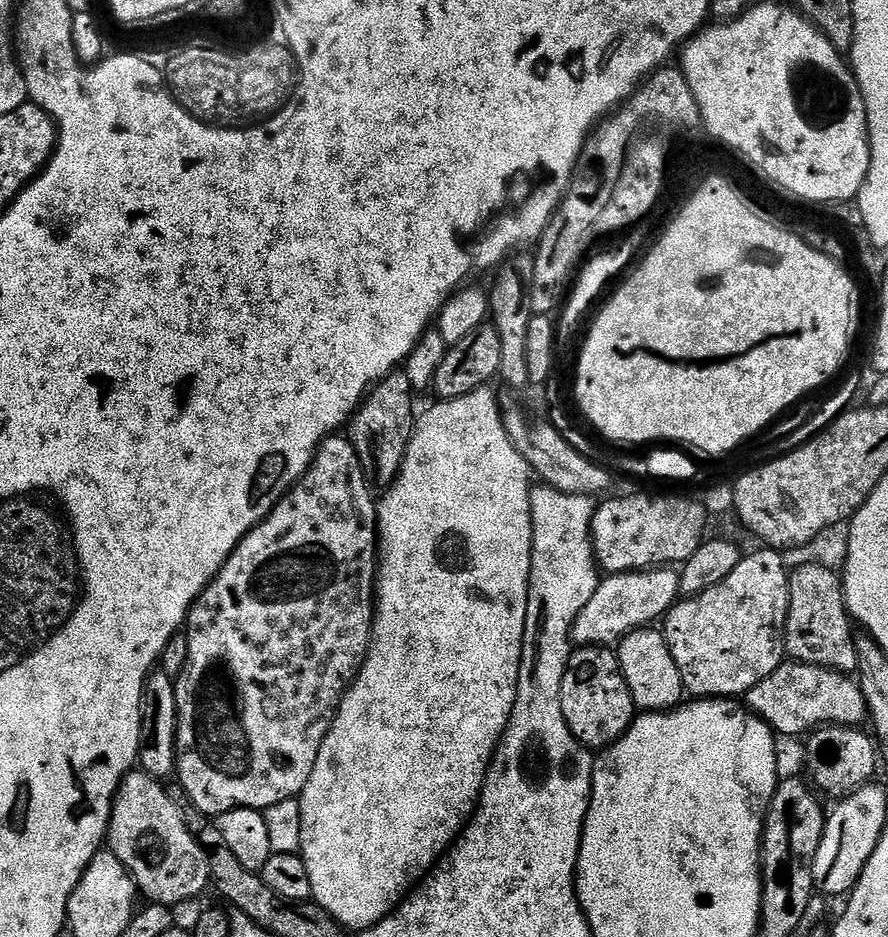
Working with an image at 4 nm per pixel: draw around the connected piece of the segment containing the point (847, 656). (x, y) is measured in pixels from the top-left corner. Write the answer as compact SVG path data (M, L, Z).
M806 564L797 567L788 578L788 621L784 627L784 647L793 661L801 664L828 668L845 674L852 674L860 667L861 653L856 652L856 640L852 637L854 621L848 614L844 601L844 582L839 571L818 564Z

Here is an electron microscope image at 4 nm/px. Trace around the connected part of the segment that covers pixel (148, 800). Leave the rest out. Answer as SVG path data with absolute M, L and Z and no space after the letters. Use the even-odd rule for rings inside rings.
M133 770L124 777L112 817L108 823L107 847L125 865L141 893L157 905L175 906L192 900L210 888L208 854L197 833L188 829L180 808L168 800L165 785L143 770Z

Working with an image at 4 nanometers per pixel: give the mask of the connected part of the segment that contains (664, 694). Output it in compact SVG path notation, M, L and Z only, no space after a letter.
M652 626L636 629L619 641L618 655L620 669L626 678L626 686L630 686L630 694L637 709L644 712L666 712L685 699L686 689L682 674L674 662L674 654L670 654L670 646L663 631Z

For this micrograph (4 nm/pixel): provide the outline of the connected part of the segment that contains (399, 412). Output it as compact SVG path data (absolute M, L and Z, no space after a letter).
M397 370L390 373L369 391L351 417L351 439L356 445L356 451L367 461L367 471L377 489L379 489L378 487L380 490L387 489L399 476L400 467L408 453L414 431L412 397L414 397L414 391L410 378L407 377L404 370Z

